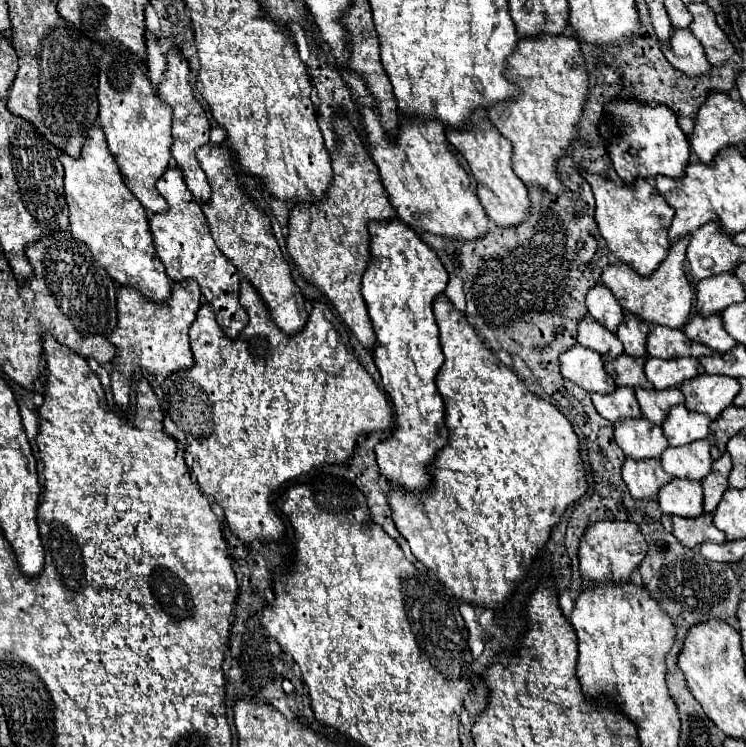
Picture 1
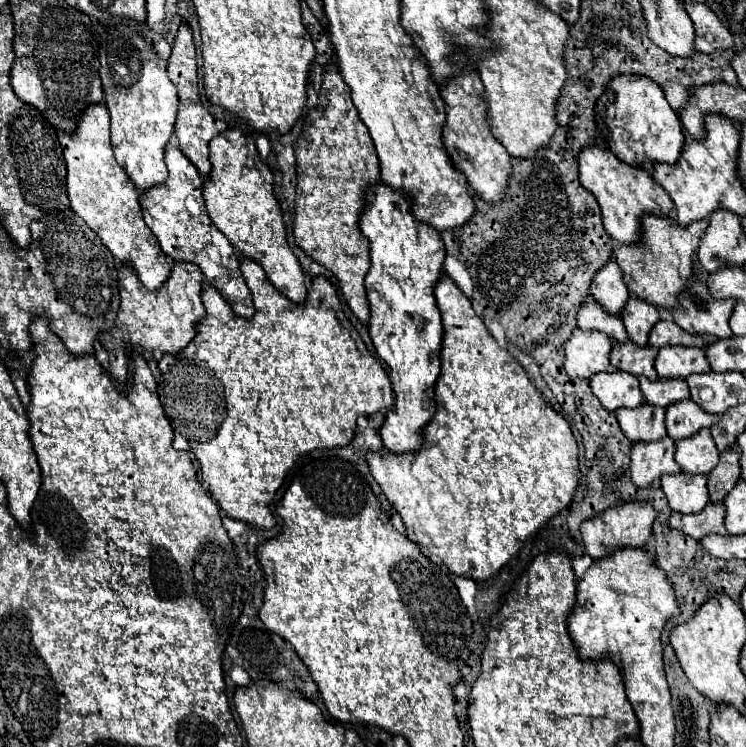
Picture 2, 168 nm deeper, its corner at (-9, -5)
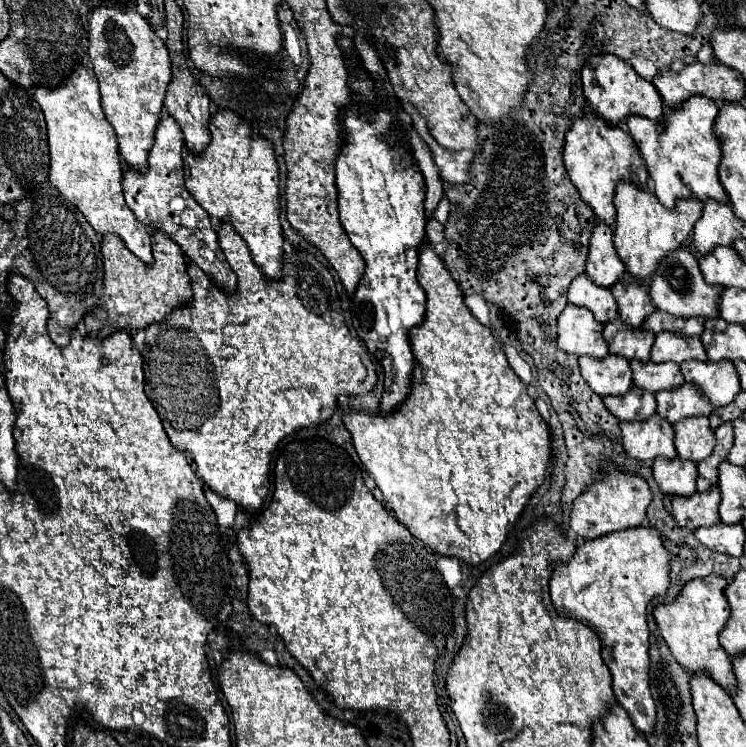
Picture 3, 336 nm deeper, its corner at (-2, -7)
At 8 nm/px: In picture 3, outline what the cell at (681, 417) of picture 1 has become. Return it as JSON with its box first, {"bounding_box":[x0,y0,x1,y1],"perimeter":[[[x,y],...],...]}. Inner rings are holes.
{"bounding_box":[656,385,712,423],"perimeter":[[[682,385],[682,389],[668,389],[662,393],[656,393],[658,409],[656,413],[662,419],[668,419],[670,423],[676,423],[684,417],[696,417],[696,415],[710,415],[712,405],[702,397],[700,389],[694,389],[694,385]]]}

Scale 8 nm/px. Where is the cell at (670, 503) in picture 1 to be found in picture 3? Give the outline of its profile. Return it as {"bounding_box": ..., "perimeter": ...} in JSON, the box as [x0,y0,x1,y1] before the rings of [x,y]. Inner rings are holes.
{"bounding_box":[652,457,696,495],"perimeter":[[[674,457],[674,461],[658,461],[652,463],[654,479],[664,495],[676,493],[676,495],[692,495],[696,491],[696,465],[692,461],[682,461],[680,457]]]}

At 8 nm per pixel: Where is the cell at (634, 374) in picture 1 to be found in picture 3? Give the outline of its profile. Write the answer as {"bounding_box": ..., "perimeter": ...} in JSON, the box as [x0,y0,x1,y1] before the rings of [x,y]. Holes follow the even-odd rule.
{"bounding_box":[604,317,654,361],"perimeter":[[[616,317],[614,321],[608,321],[604,325],[604,339],[610,347],[610,353],[622,355],[628,361],[632,359],[648,361],[654,343],[654,333],[626,329],[626,325],[622,325],[622,319]]]}

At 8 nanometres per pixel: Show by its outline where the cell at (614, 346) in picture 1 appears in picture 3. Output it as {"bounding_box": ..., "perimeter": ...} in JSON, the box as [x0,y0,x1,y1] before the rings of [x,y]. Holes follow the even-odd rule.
{"bounding_box":[568,273,618,323],"perimeter":[[[580,273],[570,283],[568,301],[590,309],[600,323],[606,323],[618,315],[618,305],[614,301],[612,291],[602,289],[600,285],[594,285],[594,281],[590,281],[590,277],[586,277],[586,273]]]}

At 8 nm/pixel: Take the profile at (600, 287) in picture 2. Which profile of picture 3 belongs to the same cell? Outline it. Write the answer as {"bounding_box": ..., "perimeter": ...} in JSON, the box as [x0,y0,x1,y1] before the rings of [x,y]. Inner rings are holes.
{"bounding_box":[586,221,624,287],"perimeter":[[[596,221],[590,235],[586,273],[600,287],[612,287],[624,273],[624,263],[612,243],[612,229],[602,221]]]}

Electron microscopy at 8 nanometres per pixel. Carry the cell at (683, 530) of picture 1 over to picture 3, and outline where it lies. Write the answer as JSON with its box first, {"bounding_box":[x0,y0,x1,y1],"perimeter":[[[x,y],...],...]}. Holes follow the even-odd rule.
{"bounding_box":[664,487,720,529],"perimeter":[[[712,487],[706,493],[694,493],[690,497],[664,497],[670,503],[670,513],[674,515],[676,523],[686,529],[698,527],[712,527],[720,523],[718,505],[720,505],[720,489]]]}

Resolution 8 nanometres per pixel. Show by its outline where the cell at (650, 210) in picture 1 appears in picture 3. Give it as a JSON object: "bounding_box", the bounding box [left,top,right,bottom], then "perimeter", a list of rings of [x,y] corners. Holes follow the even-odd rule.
{"bounding_box":[564,113,648,225],"perimeter":[[[594,113],[582,115],[572,121],[572,127],[566,133],[564,145],[564,165],[574,183],[580,191],[580,197],[594,209],[596,217],[606,225],[614,225],[614,189],[620,181],[630,181],[642,189],[646,189],[648,173],[646,163],[640,159],[638,145],[630,133],[626,133],[620,125],[606,125],[606,121],[598,121]]]}

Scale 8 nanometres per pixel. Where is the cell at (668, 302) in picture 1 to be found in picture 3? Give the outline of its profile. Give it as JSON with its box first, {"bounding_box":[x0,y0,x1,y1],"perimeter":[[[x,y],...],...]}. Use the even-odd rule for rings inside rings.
{"bounding_box":[614,181,702,281],"perimeter":[[[624,181],[616,189],[614,207],[616,207],[616,227],[614,227],[616,251],[622,257],[626,271],[630,271],[634,277],[642,281],[648,281],[654,275],[654,271],[658,269],[658,261],[666,257],[666,253],[680,247],[684,239],[690,235],[694,223],[702,217],[700,201],[682,201],[678,203],[678,209],[666,209],[660,205],[658,197],[654,197],[652,191],[638,189]]]}

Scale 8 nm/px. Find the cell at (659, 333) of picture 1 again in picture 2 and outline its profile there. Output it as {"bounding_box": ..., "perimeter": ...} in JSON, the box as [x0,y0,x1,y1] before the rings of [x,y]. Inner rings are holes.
{"bounding_box":[649,319,717,349],"perimeter":[[[663,319],[659,321],[653,331],[649,333],[649,345],[661,349],[667,345],[683,345],[683,347],[699,347],[705,349],[711,343],[715,343],[717,339],[711,335],[691,335],[687,331],[681,331],[681,327],[677,327],[675,321],[671,319]]]}

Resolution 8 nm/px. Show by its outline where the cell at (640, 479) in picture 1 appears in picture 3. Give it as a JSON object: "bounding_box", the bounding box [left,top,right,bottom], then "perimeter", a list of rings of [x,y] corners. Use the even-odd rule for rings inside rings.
{"bounding_box":[620,413,676,465],"perimeter":[[[658,413],[650,421],[620,421],[622,443],[630,457],[650,465],[654,457],[676,457],[674,427]]]}

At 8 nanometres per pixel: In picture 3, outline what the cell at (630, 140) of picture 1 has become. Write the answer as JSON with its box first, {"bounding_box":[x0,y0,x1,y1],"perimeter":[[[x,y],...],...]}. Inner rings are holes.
{"bounding_box":[582,53,664,125],"perimeter":[[[600,53],[586,59],[586,65],[582,67],[582,87],[592,111],[604,117],[610,125],[618,125],[628,115],[642,115],[654,121],[662,121],[664,117],[662,99],[656,87],[650,81],[642,79],[630,63],[612,53]]]}

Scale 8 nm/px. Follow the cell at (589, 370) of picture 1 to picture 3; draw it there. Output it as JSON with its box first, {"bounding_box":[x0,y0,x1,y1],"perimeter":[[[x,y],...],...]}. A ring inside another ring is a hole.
{"bounding_box":[558,303,608,359],"perimeter":[[[566,303],[558,315],[558,347],[576,357],[590,355],[602,359],[608,349],[602,337],[602,323],[596,317],[578,305]]]}

